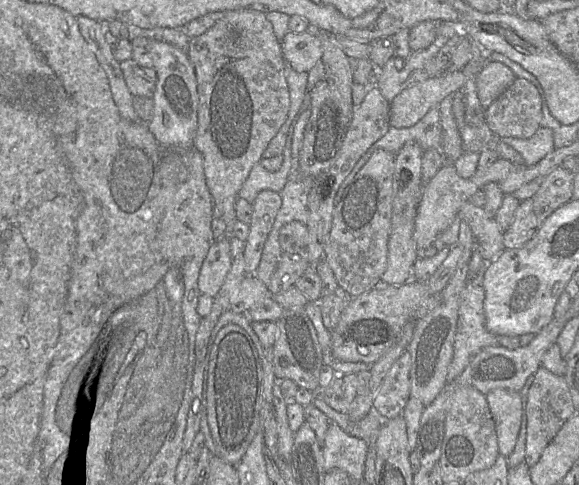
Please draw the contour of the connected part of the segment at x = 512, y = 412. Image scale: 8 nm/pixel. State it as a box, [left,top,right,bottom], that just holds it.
[486,388,521,458]

